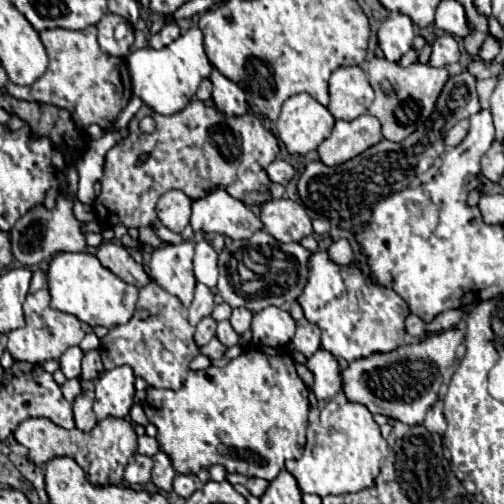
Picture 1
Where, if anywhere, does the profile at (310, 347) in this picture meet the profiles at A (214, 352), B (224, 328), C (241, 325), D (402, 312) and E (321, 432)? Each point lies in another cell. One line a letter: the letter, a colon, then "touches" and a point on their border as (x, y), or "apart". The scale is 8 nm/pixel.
A: apart
B: apart
C: apart
D: touches (319, 330)
E: apart

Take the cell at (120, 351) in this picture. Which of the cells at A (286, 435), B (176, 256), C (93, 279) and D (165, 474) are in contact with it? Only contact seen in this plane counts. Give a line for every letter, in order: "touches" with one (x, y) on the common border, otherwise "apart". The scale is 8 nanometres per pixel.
A: touches (171, 389)
B: touches (170, 293)
C: touches (133, 312)
D: apart

